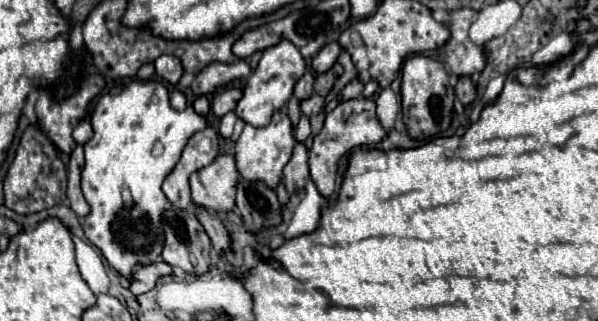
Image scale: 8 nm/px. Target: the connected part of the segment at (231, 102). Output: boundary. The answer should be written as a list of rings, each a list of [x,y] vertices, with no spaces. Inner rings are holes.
[[[227,87],[221,93],[215,93],[213,103],[211,103],[211,109],[213,109],[213,113],[217,117],[223,117],[225,113],[229,113],[229,111],[235,109],[235,105],[237,105],[237,101],[241,97],[243,97],[243,93],[237,87]]]

